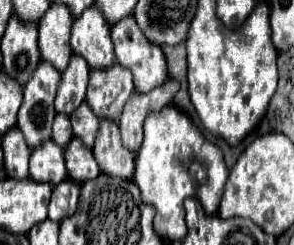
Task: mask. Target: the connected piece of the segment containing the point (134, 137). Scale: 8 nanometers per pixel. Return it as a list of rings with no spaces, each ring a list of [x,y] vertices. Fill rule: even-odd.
[[[169,78],[163,86],[153,88],[149,94],[137,94],[137,92],[131,94],[131,100],[127,100],[127,104],[123,108],[123,114],[121,114],[121,120],[119,120],[123,144],[131,152],[137,152],[141,148],[143,120],[151,112],[159,112],[161,108],[171,104],[177,90],[179,90],[179,82]]]

